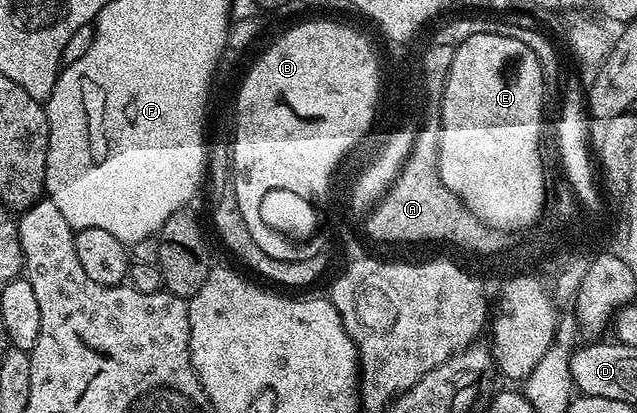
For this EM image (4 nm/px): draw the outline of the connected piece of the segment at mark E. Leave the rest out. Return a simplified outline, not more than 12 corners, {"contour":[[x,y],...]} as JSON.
{"contour":[[515,36],[453,53],[437,165],[492,229],[547,205],[547,78]]}

